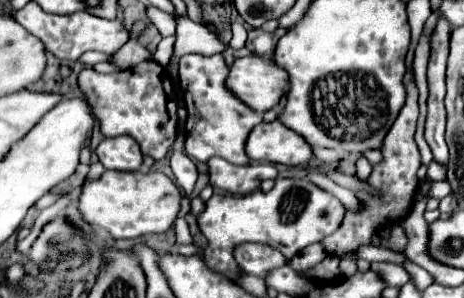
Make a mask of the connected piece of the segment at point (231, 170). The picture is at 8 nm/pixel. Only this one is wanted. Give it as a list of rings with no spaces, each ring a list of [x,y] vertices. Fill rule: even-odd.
[[[214,157],[206,165],[210,173],[210,185],[220,187],[222,191],[228,191],[234,195],[246,195],[258,189],[264,179],[276,179],[278,175],[274,165],[250,163],[240,167],[240,165],[226,163],[226,159],[222,157]]]

